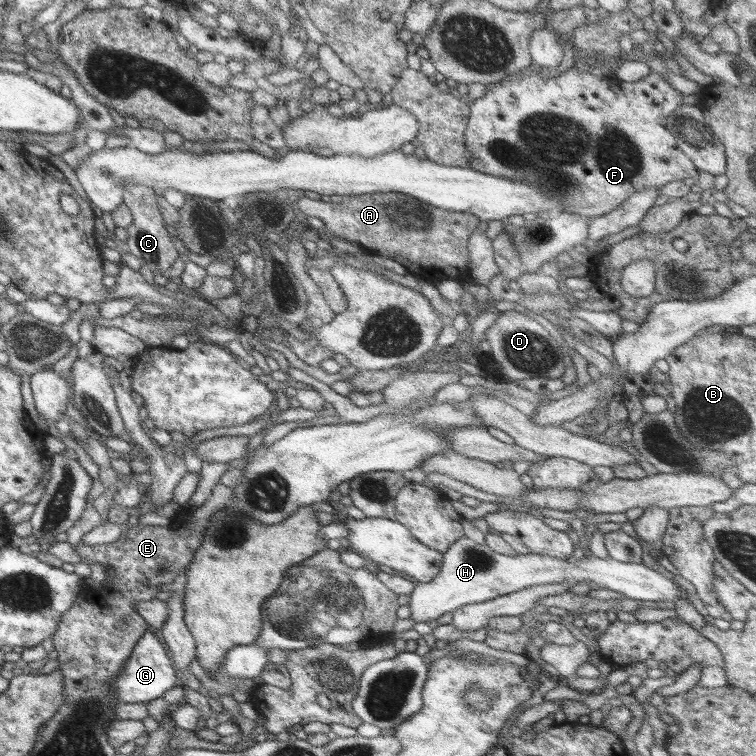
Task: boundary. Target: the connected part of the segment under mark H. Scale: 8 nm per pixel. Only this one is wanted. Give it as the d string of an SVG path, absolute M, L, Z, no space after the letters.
M467 537L451 544L451 546L442 553L443 562L437 576L432 578L432 582L420 584L415 582L414 591L410 594L410 611L412 611L411 619L414 622L432 622L440 618L442 615L453 612L466 604L478 604L486 600L492 600L501 595L513 594L514 592L523 590L532 586L540 586L540 584L556 584L570 583L578 584L580 582L592 582L596 584L596 588L610 590L622 594L622 597L643 602L672 602L676 604L678 600L688 600L687 593L672 579L666 578L662 574L656 572L656 567L649 562L643 564L635 564L634 562L618 562L612 558L594 558L589 556L581 560L558 560L550 558L550 556L541 556L538 554L517 554L516 556L506 556L493 552L486 544L478 544Z

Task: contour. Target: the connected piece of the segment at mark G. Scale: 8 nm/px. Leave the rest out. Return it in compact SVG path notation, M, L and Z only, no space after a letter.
M148 630L144 633L144 636L133 648L128 663L122 667L122 673L112 681L112 685L113 693L117 696L119 702L126 704L146 704L161 697L166 690L179 686L172 660L158 636Z

